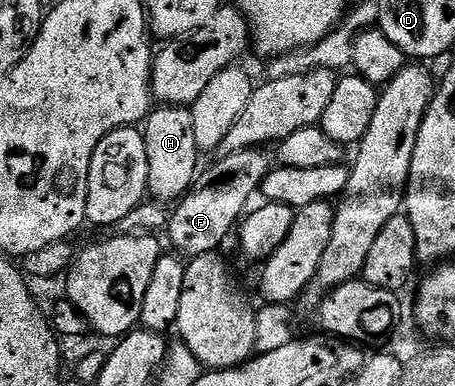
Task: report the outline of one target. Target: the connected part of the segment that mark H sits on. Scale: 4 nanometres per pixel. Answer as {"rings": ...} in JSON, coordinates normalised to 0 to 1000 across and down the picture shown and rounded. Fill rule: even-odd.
{"rings":[[[352,272],[327,295],[312,329],[325,420],[325,505],[343,521],[393,521],[424,492],[435,464],[431,430],[444,394],[426,365],[426,313],[411,277]]]}

